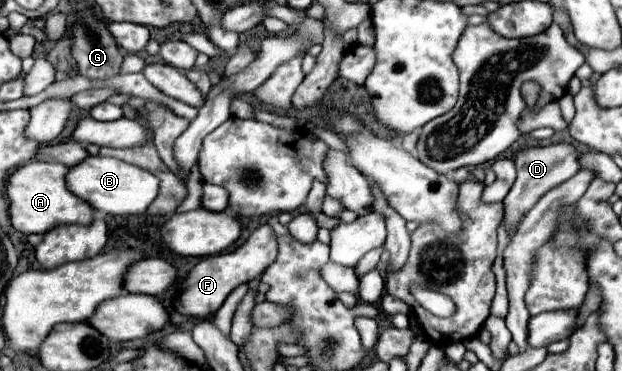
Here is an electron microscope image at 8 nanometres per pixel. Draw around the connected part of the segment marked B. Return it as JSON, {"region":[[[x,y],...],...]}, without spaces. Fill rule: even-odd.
{"region":[[[85,158],[79,166],[71,166],[67,176],[65,176],[67,188],[77,196],[87,200],[95,210],[105,212],[105,214],[119,214],[119,216],[129,216],[129,214],[141,214],[153,200],[159,190],[159,178],[155,174],[131,166],[123,160],[117,158]]]}

